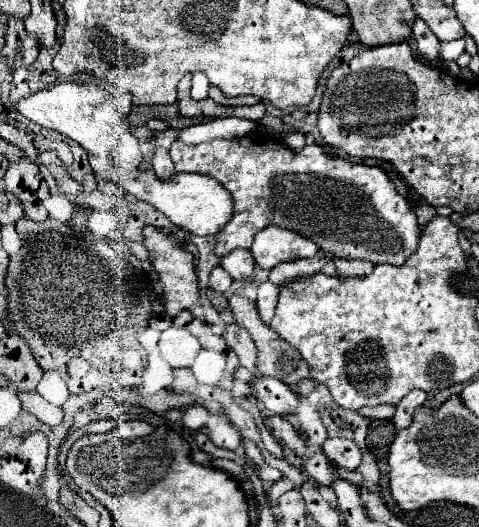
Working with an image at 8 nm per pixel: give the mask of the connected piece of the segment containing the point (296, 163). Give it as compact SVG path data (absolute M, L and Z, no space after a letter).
M259 131L199 145L173 141L169 151L177 173L209 175L233 197L233 215L215 235L213 253L219 257L237 247L249 249L253 237L269 225L299 233L333 257L363 259L373 265L391 263L399 267L417 251L417 217L379 167L331 157L315 143L297 153Z

